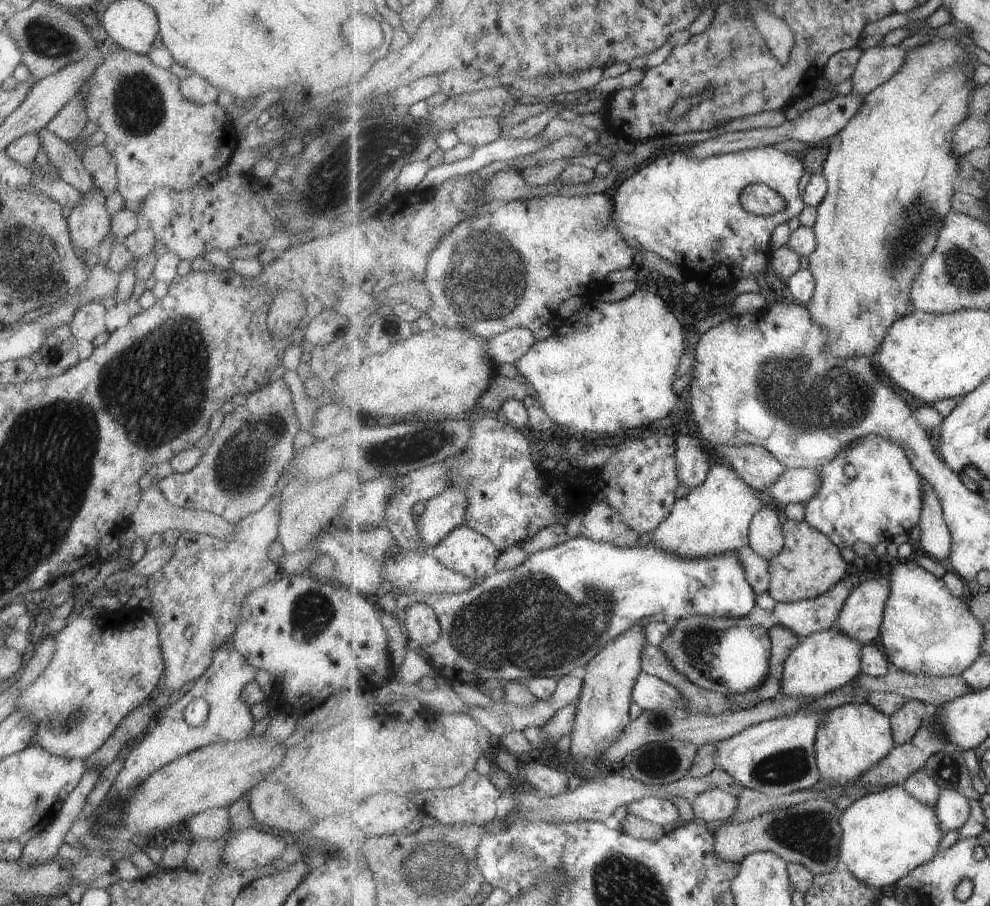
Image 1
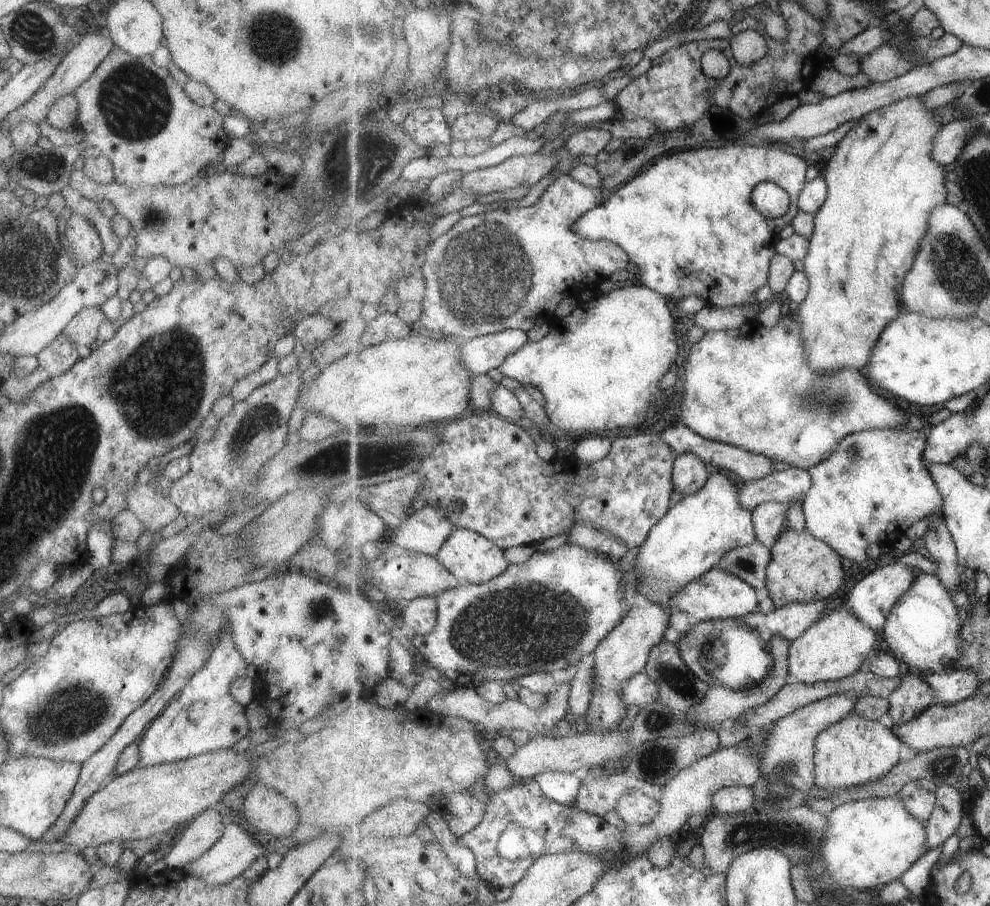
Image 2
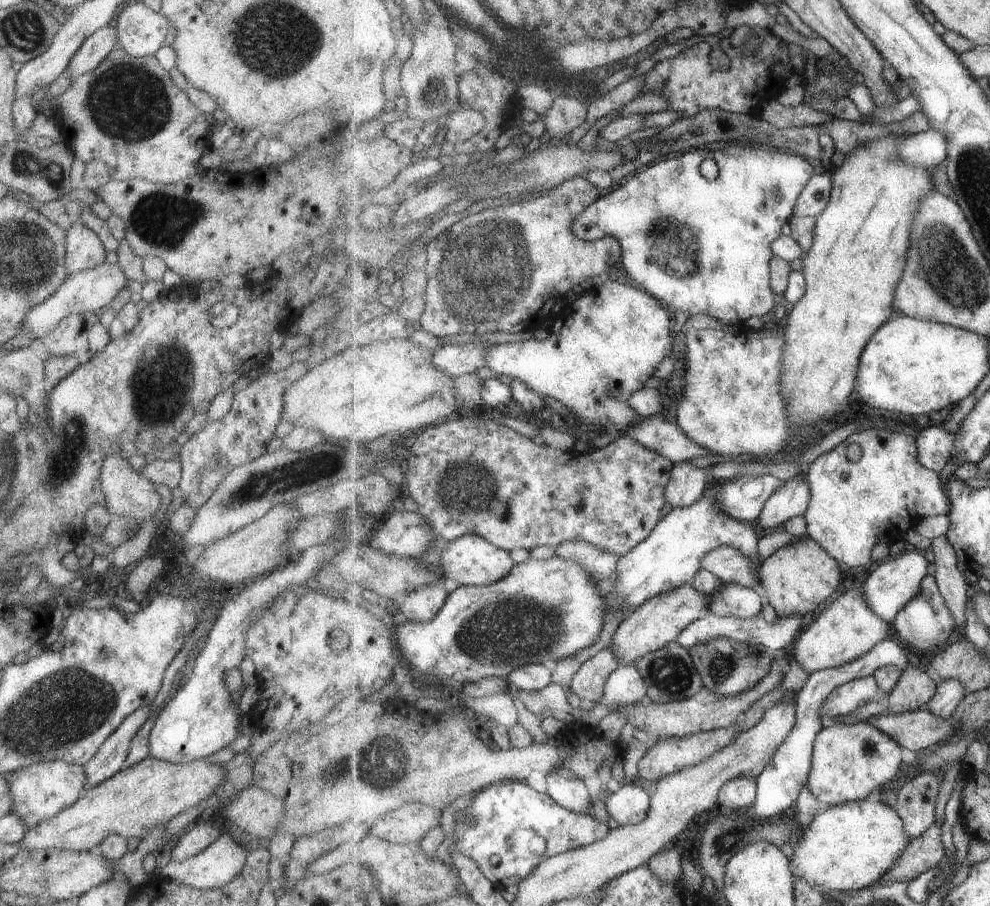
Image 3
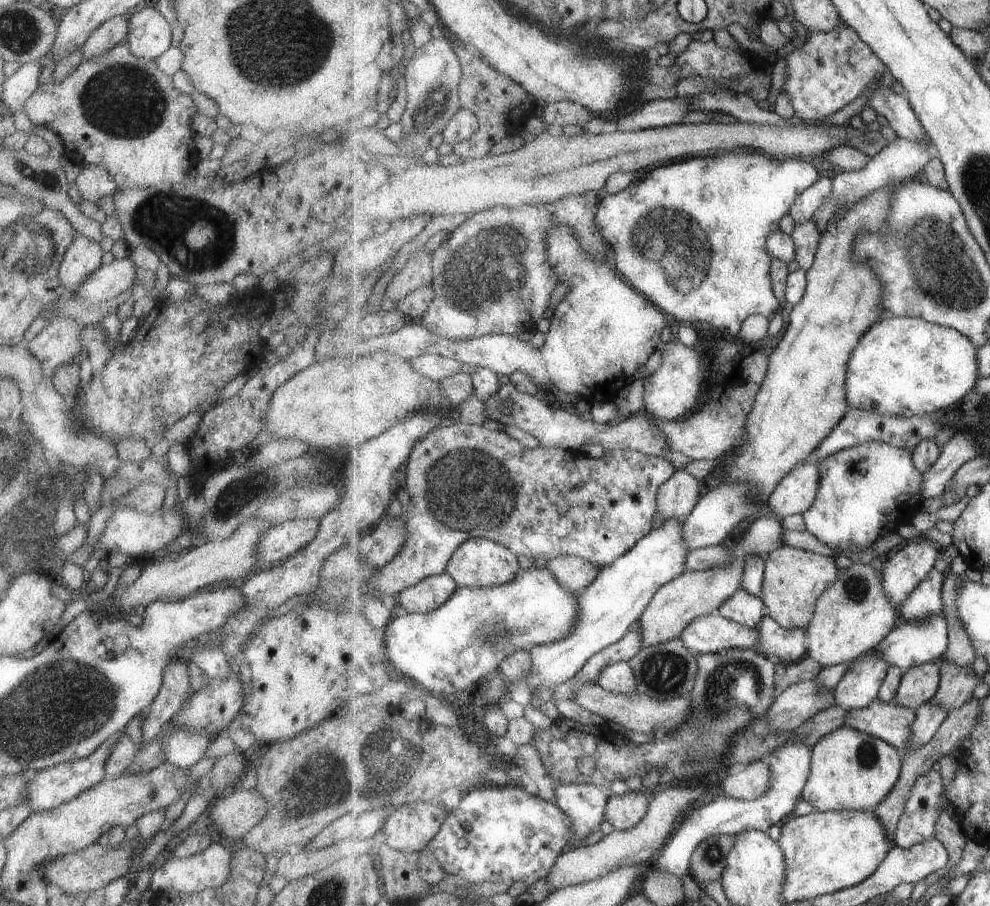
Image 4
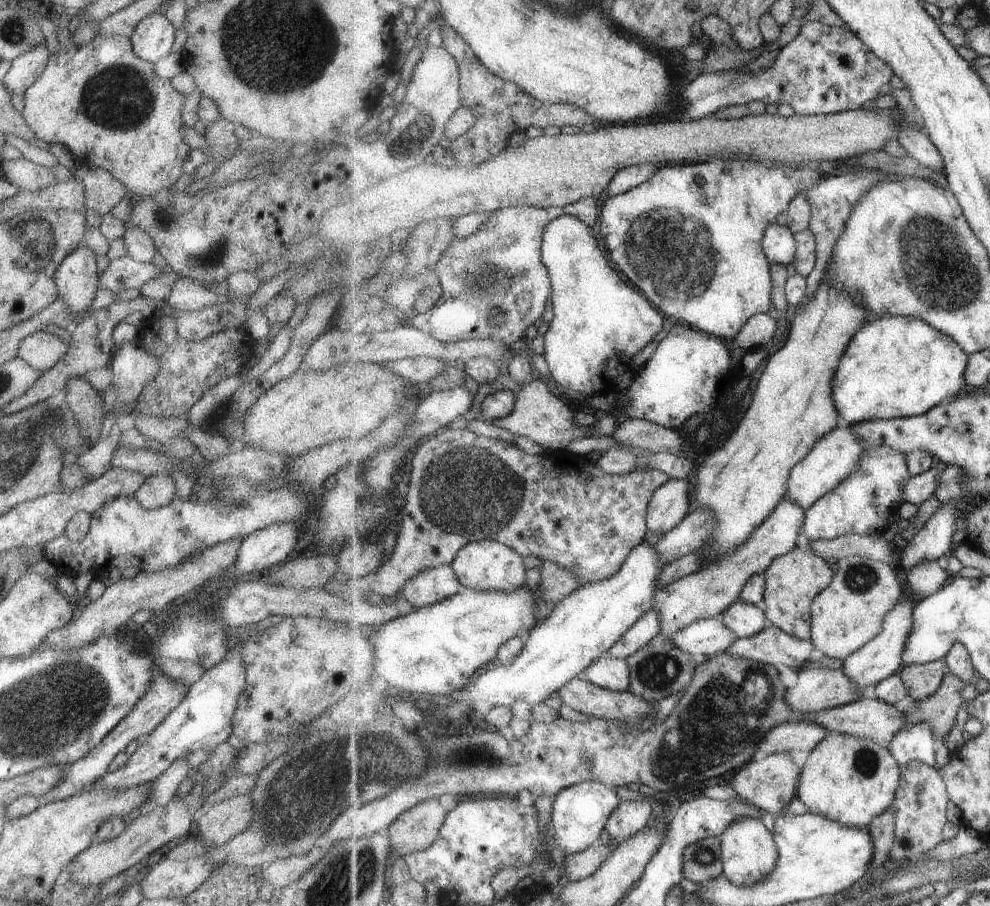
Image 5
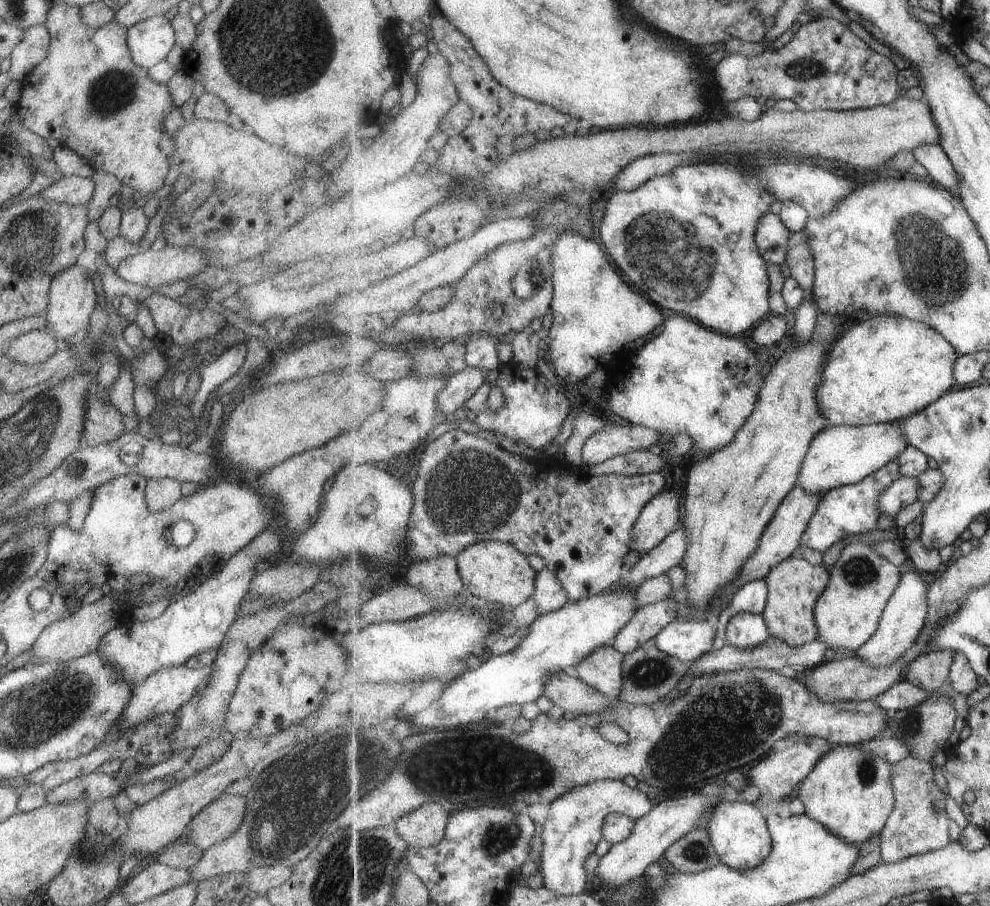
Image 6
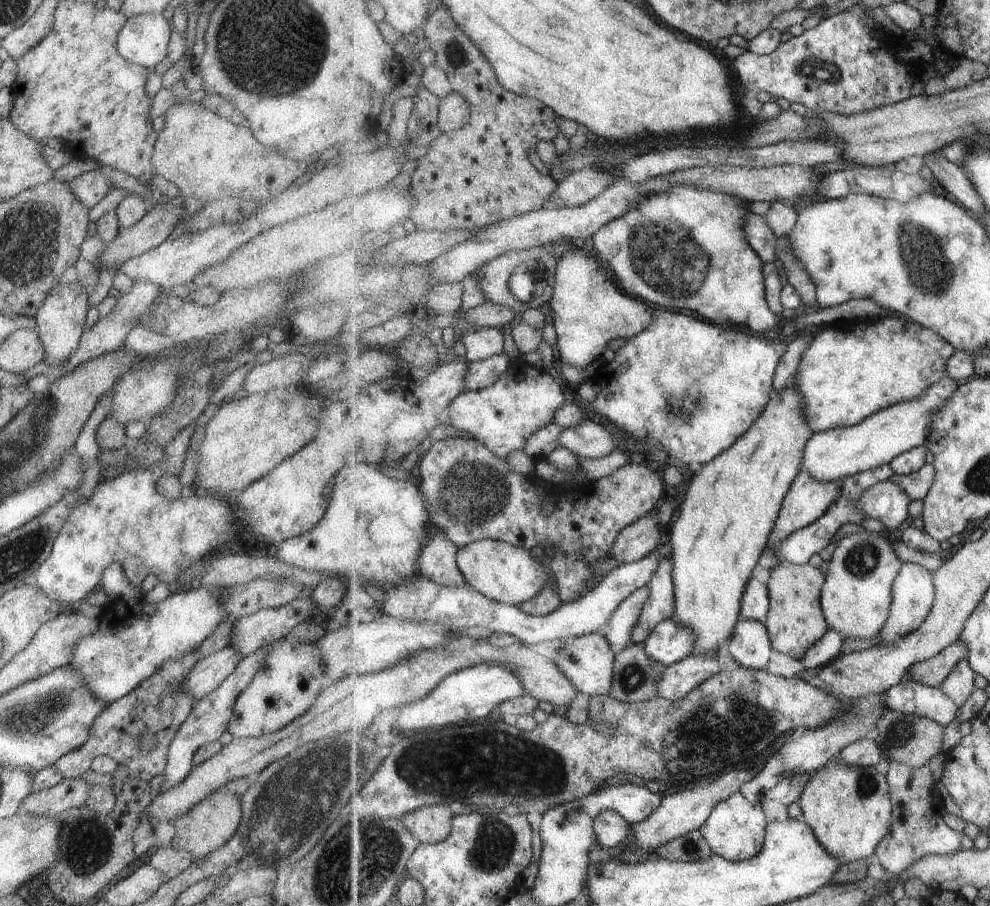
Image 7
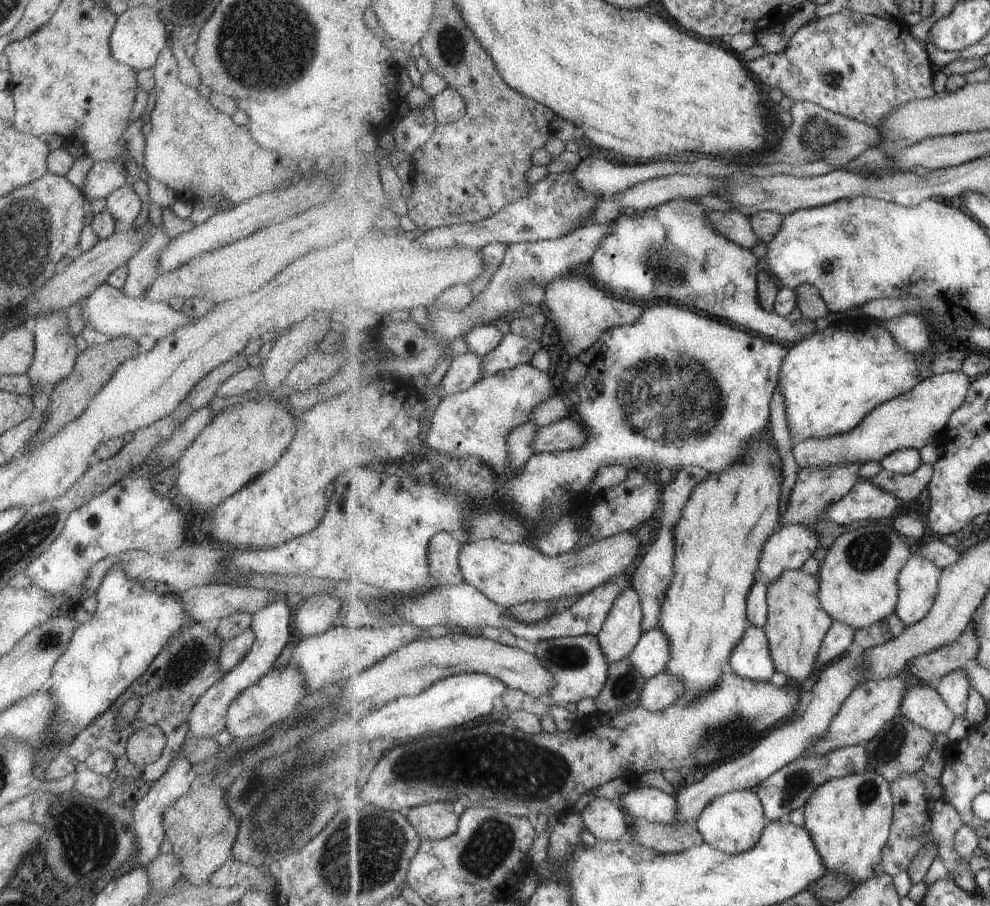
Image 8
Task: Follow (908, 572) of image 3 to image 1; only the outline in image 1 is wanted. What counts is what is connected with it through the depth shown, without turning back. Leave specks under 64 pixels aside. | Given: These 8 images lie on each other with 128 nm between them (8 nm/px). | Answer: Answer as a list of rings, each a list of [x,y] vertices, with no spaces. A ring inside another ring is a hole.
[[[889,575],[862,580],[847,598],[835,624],[837,630],[850,634],[851,638],[856,638],[861,644],[873,642],[881,634],[885,604],[891,592]]]

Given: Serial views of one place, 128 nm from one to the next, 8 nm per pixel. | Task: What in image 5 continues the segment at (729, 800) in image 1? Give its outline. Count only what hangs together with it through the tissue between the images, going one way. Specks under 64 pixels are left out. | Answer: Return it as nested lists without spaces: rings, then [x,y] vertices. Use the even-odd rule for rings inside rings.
[[[773,753],[767,758],[754,760],[743,766],[731,780],[731,786],[745,800],[777,816],[797,796],[801,774],[802,768],[791,754]]]

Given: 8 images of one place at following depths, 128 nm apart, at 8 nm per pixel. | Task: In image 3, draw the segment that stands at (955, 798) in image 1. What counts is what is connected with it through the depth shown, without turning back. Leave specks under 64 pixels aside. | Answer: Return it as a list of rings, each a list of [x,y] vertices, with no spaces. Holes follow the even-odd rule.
[[[935,820],[935,824],[929,830],[925,830],[919,838],[912,839],[909,848],[897,860],[893,870],[889,870],[889,874],[885,874],[885,878],[877,880],[875,884],[885,884],[891,880],[897,880],[907,885],[908,881],[935,868],[945,858],[941,826],[941,822]]]

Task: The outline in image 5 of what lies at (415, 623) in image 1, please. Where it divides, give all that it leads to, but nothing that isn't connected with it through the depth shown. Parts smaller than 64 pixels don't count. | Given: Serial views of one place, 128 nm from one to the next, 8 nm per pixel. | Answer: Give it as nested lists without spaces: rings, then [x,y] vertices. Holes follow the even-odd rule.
[[[451,564],[423,570],[402,590],[404,598],[414,609],[433,606],[463,589],[460,578]]]

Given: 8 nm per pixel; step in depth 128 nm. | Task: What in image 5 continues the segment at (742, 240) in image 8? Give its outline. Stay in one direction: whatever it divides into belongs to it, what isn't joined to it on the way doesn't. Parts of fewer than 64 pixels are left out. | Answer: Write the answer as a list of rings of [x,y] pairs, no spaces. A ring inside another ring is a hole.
[[[773,222],[765,230],[764,250],[772,264],[793,263],[796,255],[797,242],[794,232],[787,226],[779,226]]]

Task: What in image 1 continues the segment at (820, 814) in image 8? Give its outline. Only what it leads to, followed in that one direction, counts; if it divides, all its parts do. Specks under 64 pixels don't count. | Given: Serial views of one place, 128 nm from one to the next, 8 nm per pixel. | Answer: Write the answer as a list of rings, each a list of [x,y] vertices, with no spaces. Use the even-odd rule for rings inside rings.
[[[866,699],[859,703],[847,703],[827,711],[815,740],[817,762],[824,779],[831,783],[847,785],[861,778],[867,770],[877,766],[896,747],[892,719],[889,714],[869,704]]]

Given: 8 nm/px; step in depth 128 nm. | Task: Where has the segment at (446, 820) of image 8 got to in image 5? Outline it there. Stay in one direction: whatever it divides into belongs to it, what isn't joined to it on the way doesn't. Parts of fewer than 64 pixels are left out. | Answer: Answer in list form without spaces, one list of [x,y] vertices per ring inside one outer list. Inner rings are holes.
[[[439,797],[419,802],[403,812],[386,831],[393,842],[394,853],[404,857],[433,846],[447,817]]]

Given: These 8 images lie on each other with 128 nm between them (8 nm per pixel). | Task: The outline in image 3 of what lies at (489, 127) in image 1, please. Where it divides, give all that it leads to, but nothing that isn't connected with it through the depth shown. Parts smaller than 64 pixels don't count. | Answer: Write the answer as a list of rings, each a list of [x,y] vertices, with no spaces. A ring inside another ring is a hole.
[[[461,104],[459,109],[453,111],[445,120],[442,139],[454,145],[468,141],[488,125],[481,111],[463,107]]]

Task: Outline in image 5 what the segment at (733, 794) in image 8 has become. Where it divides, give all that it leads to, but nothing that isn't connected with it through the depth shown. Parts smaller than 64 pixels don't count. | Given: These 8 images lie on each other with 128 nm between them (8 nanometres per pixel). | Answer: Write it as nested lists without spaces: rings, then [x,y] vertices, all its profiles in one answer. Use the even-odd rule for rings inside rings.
[[[739,818],[729,824],[729,828],[720,836],[722,838],[722,858],[724,862],[724,876],[733,884],[751,888],[757,886],[763,878],[769,878],[777,868],[780,860],[780,848],[777,846],[775,834],[756,818]]]

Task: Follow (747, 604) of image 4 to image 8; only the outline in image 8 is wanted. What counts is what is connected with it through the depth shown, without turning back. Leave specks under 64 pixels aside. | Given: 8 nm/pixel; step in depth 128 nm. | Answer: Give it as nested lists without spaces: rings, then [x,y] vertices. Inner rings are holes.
[[[750,625],[740,644],[731,654],[730,670],[741,678],[755,682],[771,682],[776,673],[776,663],[764,627]]]

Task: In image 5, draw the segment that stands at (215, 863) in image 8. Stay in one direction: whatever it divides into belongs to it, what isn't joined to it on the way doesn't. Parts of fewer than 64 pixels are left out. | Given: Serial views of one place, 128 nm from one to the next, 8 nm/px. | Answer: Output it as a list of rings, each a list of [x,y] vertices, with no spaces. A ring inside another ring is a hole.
[[[248,794],[235,795],[204,807],[195,819],[198,837],[207,845],[221,846],[249,826],[253,802]]]

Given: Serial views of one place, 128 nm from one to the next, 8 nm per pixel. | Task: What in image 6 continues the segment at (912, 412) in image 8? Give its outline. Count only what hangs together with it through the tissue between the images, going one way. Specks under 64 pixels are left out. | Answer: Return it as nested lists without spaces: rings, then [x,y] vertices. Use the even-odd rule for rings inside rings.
[[[900,420],[870,424],[869,426],[837,425],[822,430],[813,439],[808,456],[804,460],[803,468],[797,486],[813,494],[824,497],[828,492],[842,486],[857,484],[865,480],[869,474],[885,466],[887,462],[895,460],[909,446],[905,433],[901,432]]]

